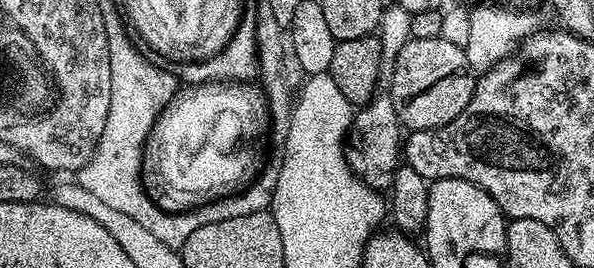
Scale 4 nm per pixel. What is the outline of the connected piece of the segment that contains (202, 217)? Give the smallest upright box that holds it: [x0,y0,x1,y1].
[76,21,292,250]

